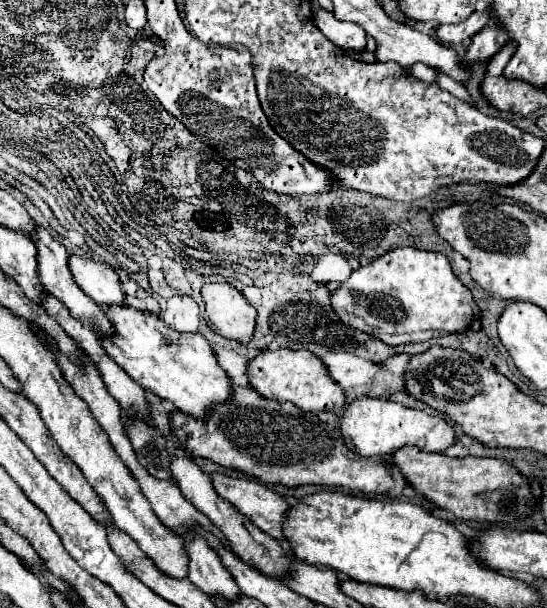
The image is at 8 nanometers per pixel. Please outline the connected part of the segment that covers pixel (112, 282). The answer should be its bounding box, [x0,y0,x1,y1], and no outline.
[69,256,125,306]

